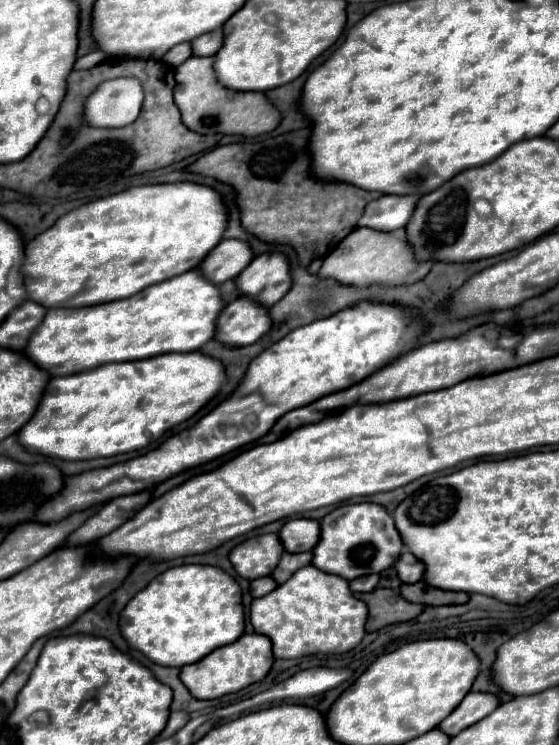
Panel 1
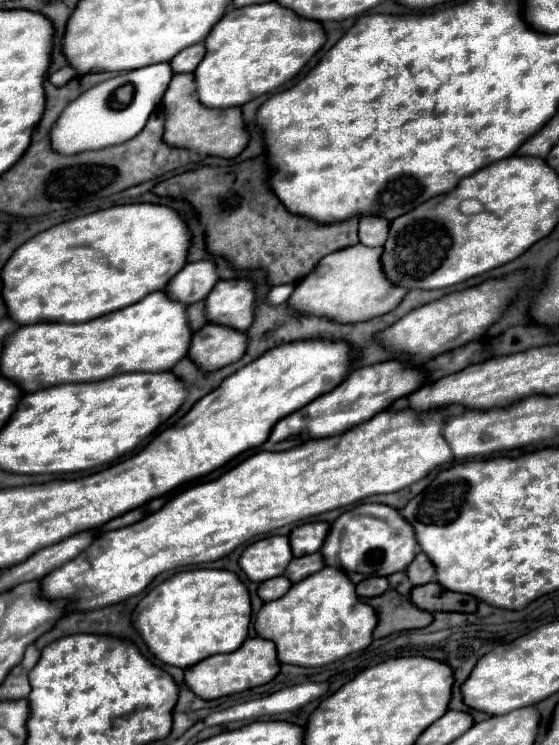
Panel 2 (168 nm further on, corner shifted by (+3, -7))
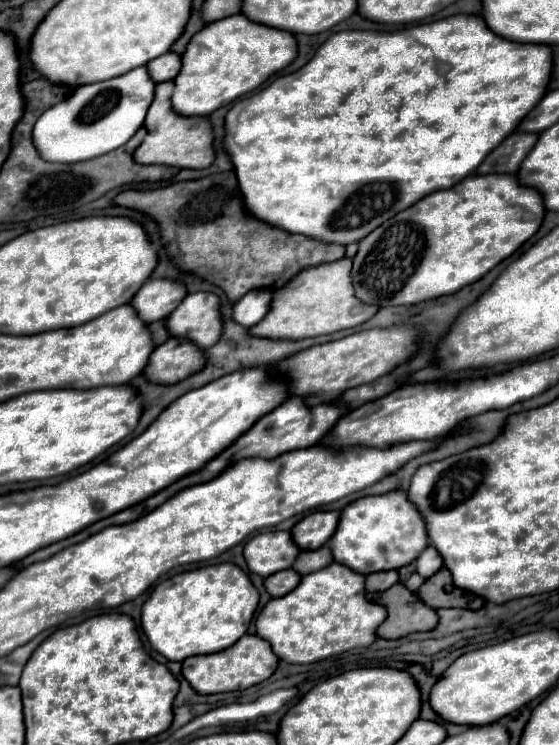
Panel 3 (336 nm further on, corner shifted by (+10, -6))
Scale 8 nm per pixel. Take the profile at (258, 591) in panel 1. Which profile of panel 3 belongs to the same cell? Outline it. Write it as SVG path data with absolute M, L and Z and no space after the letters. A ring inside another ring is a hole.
M285 569L285 571L269 575L265 579L265 587L267 587L267 591L269 591L271 597L283 597L285 593L293 591L299 581L301 581L301 575L297 571Z

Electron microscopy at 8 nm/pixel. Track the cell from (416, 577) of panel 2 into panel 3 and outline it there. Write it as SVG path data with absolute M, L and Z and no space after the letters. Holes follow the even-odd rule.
M429 545L429 547L419 555L419 559L417 559L415 563L417 563L417 573L423 575L425 579L429 579L431 575L435 575L435 573L443 567L443 557L439 555L439 551L437 551L433 545Z

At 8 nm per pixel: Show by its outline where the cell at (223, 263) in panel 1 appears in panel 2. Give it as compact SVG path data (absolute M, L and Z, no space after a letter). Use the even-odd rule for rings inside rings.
M210 260L200 262L188 262L180 274L176 274L168 286L166 292L172 294L174 300L180 300L184 304L194 304L200 300L206 300L206 296L212 292L212 288L218 282L218 270L216 264Z

